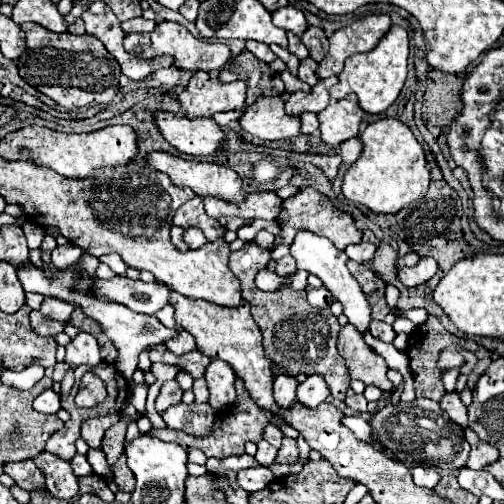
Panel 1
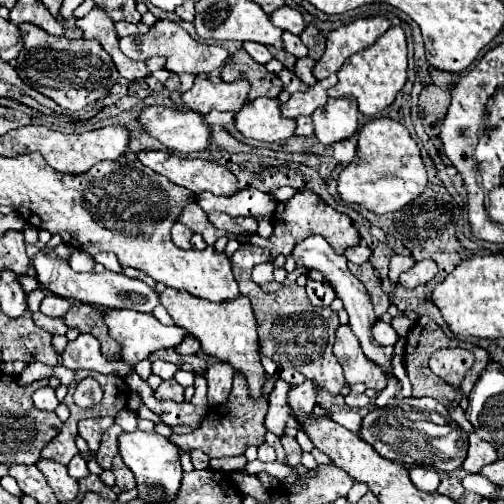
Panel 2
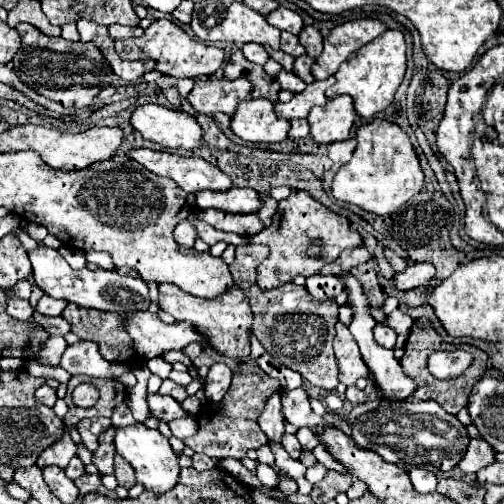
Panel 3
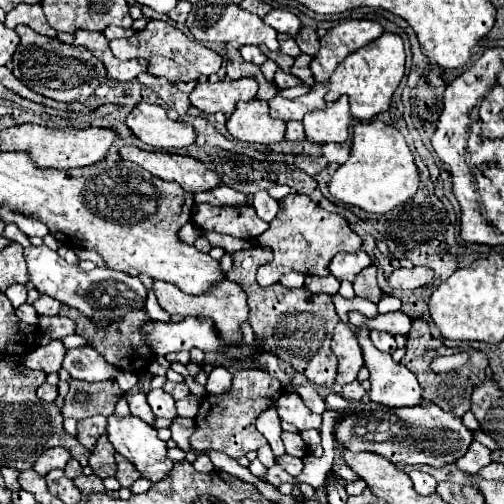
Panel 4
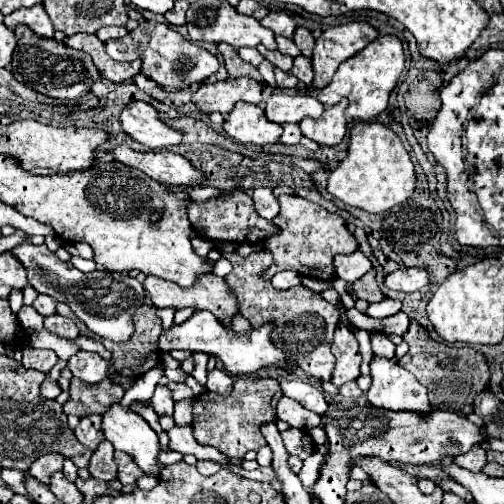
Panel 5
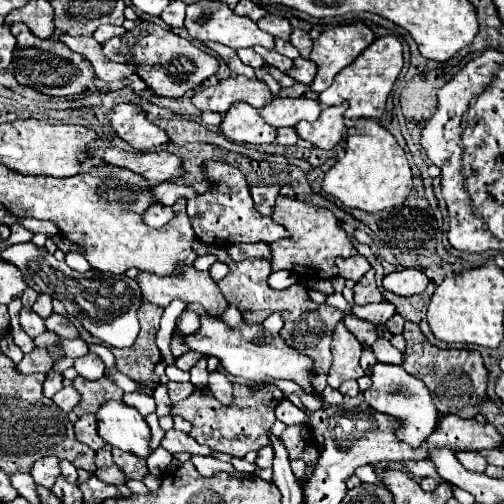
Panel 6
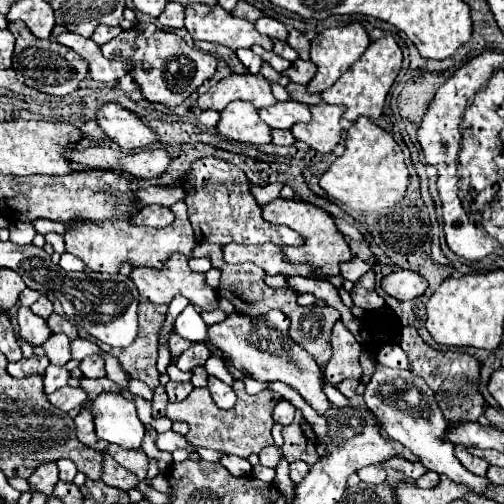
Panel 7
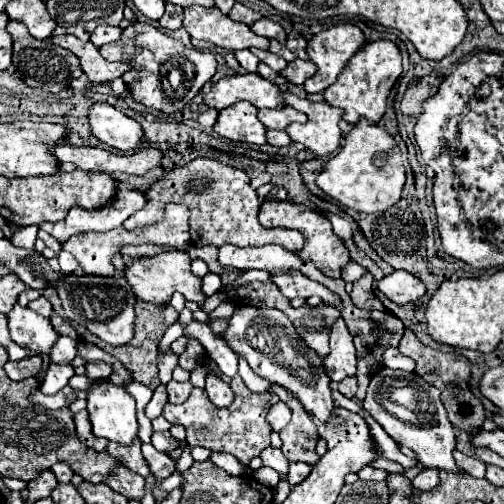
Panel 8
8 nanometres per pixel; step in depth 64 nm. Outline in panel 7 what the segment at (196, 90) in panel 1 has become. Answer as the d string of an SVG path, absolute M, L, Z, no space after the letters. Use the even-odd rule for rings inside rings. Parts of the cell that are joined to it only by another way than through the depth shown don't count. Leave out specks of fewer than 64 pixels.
M232 74L228 78L222 78L206 94L200 94L198 106L202 110L222 112L234 100L246 100L256 108L268 108L276 102L268 80L258 78L254 74Z

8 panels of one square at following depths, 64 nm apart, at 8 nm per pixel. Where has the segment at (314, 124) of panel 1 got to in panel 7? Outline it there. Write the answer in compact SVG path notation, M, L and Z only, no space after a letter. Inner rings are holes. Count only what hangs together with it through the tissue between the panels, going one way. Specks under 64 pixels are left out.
M274 130L272 132L272 142L278 146L290 146L296 142L296 138L292 136L290 130Z

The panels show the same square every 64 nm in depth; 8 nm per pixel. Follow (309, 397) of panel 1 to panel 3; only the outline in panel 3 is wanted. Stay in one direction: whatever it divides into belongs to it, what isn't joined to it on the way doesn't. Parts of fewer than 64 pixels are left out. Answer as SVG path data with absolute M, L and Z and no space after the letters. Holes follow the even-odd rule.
M302 386L284 392L282 412L284 412L284 418L290 424L294 424L296 428L302 428L302 426L318 428L322 424L322 418L312 412L310 396L308 396L308 392Z

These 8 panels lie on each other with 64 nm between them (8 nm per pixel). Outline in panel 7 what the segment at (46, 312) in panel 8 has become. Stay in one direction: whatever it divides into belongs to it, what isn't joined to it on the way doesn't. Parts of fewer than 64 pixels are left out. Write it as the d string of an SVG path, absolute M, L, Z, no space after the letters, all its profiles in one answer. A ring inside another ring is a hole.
M40 296L34 304L32 304L32 312L42 316L42 318L48 318L52 314L52 302L48 300L48 296Z

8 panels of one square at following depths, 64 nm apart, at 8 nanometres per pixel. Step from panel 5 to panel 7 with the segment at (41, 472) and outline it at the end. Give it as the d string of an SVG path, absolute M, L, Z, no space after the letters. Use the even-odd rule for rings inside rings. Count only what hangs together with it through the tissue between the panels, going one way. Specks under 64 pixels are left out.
M44 462L44 464L40 464L34 470L34 474L28 478L28 482L30 482L30 486L34 490L40 490L44 494L52 494L54 486L58 482L58 466L56 466L56 462Z

